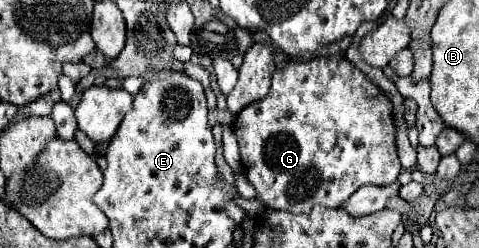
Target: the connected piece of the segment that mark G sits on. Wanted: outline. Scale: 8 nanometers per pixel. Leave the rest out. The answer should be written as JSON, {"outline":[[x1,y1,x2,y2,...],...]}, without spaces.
{"outline":[[335,55,335,57,319,57,319,59,313,59,309,63,289,61,283,69,277,69,275,75,273,75,269,95,261,101,255,101,255,103,247,105,237,115,237,119,233,123,233,131,235,131,237,141,239,141,241,163,243,163,245,175,253,183,253,187,257,189,257,199,261,199,265,203,265,207,269,207,269,209,283,209,283,211,289,211,289,213,309,213,315,205,323,205,323,207,331,207,331,209,339,207,343,201,347,201,363,185,387,187,387,183,397,181,397,177,401,173,401,163,399,163,397,149,395,149,395,125,393,125,391,115,393,115,393,105,391,105,389,97,373,81,369,81,355,65,351,65,345,57]]}

